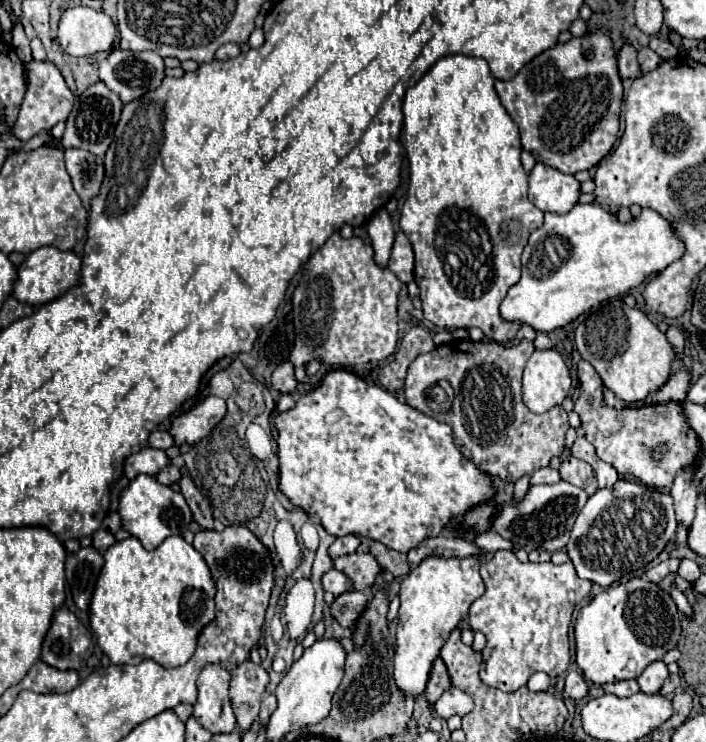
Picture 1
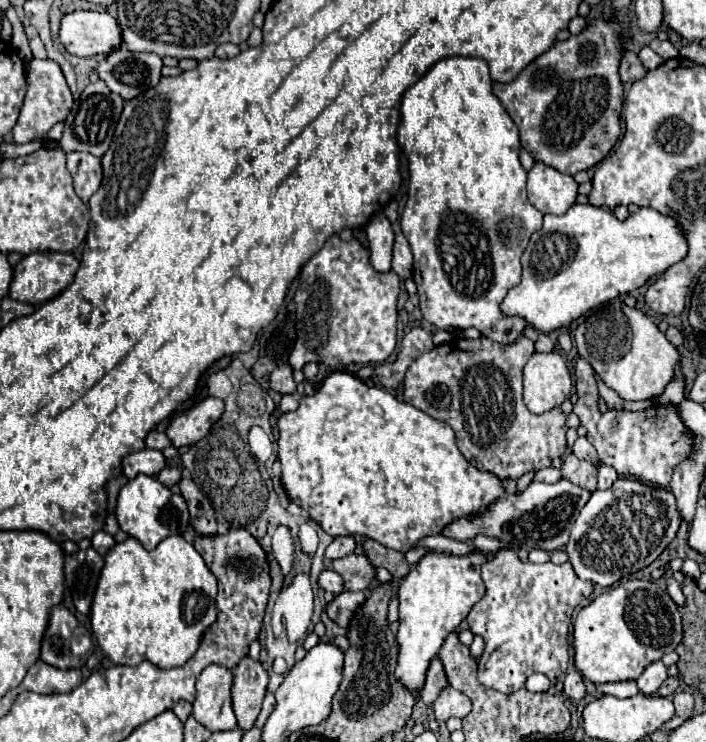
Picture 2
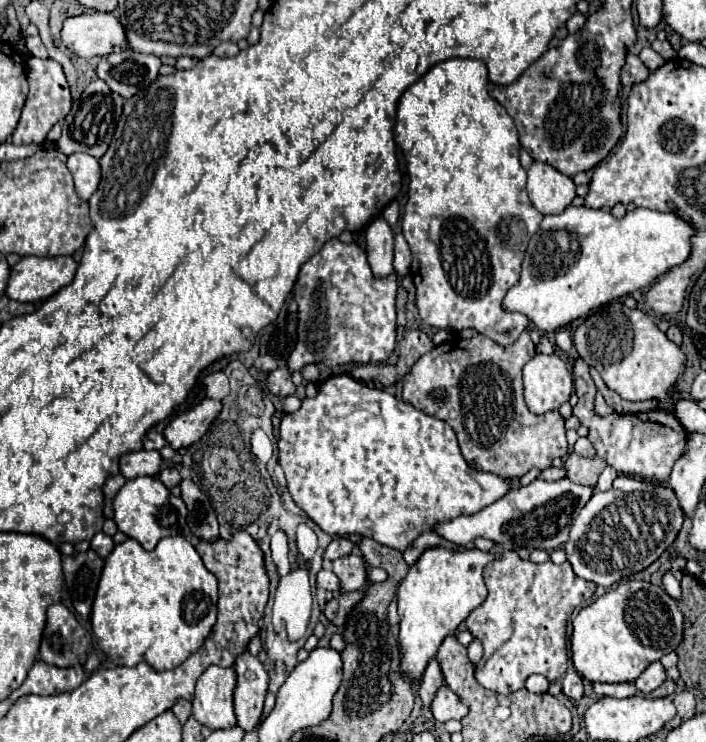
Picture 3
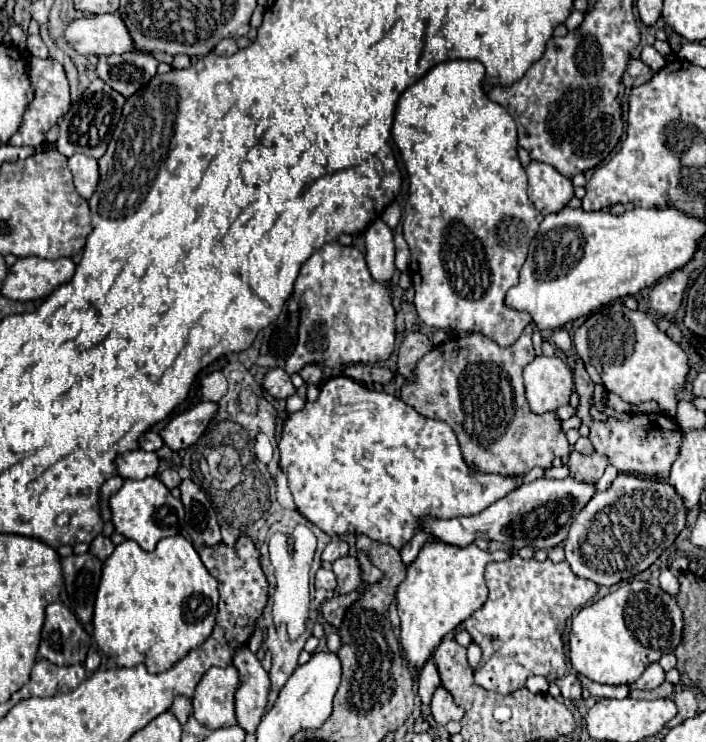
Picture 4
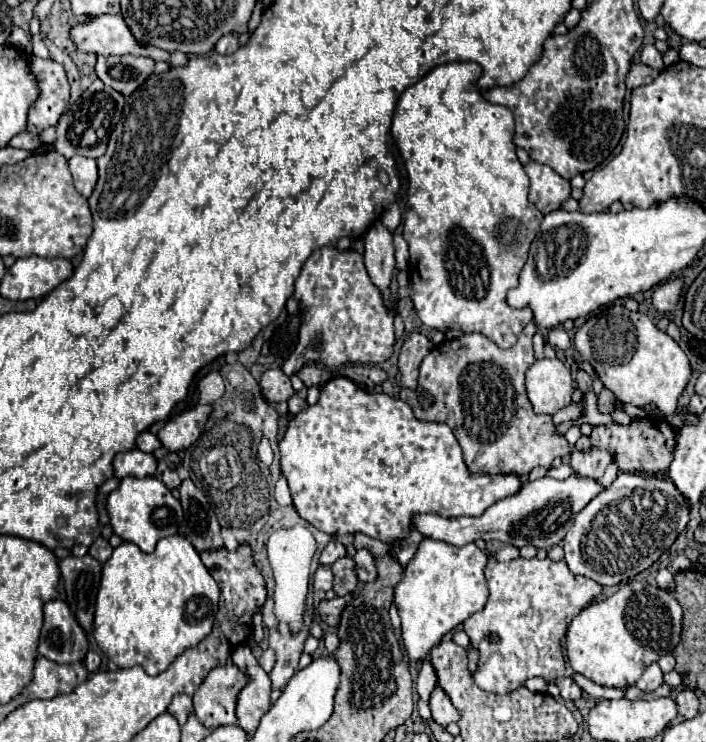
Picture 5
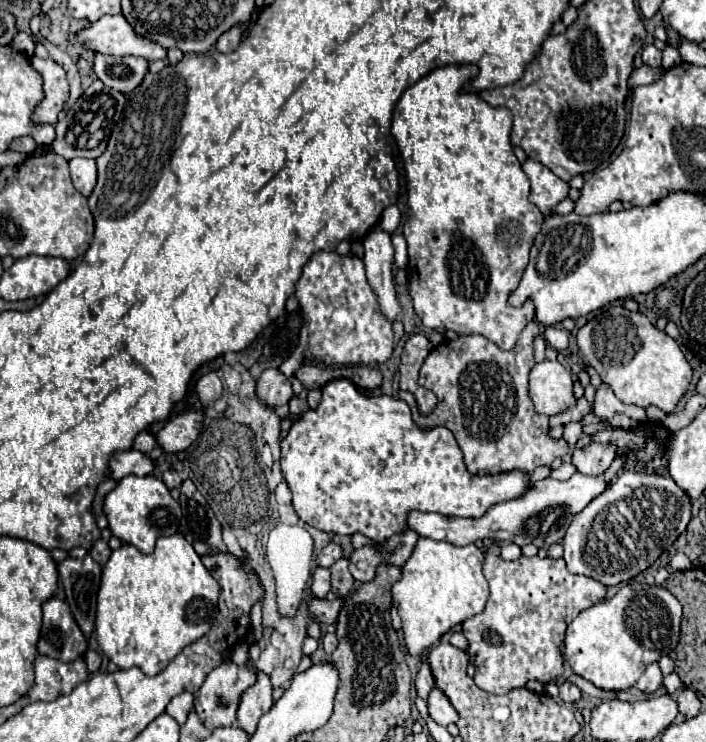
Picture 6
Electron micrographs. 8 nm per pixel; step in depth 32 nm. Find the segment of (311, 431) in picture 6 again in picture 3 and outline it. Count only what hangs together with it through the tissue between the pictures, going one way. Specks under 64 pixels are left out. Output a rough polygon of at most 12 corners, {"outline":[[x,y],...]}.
{"outline":[[348,374],[282,418],[288,490],[400,552],[512,486]]}

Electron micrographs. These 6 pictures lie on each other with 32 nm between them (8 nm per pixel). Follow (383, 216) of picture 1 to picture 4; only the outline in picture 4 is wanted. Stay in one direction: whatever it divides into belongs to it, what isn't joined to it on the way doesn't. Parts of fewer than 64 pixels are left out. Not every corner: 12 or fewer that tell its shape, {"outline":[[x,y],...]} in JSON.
{"outline":[[380,218],[366,230],[370,276],[388,284],[396,270],[392,230]]}

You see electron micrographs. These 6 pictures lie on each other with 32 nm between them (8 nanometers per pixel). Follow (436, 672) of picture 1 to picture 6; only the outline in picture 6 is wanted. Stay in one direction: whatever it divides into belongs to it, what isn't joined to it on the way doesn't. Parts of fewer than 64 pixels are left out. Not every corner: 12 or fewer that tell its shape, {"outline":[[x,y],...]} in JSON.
{"outline":[[422,662],[414,684],[418,696],[426,700],[434,686],[428,662]]}

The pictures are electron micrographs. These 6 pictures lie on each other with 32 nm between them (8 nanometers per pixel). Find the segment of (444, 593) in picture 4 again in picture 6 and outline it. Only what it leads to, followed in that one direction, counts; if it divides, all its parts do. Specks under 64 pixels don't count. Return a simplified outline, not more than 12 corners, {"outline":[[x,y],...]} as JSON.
{"outline":[[418,538],[392,586],[420,654],[480,614],[484,554]]}

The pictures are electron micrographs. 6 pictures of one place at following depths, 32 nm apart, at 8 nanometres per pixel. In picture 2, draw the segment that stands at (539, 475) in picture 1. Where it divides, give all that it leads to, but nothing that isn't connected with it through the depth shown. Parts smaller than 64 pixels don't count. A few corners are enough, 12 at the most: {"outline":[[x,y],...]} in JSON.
{"outline":[[544,468],[536,472],[534,480],[558,482],[562,472],[558,468]]}

